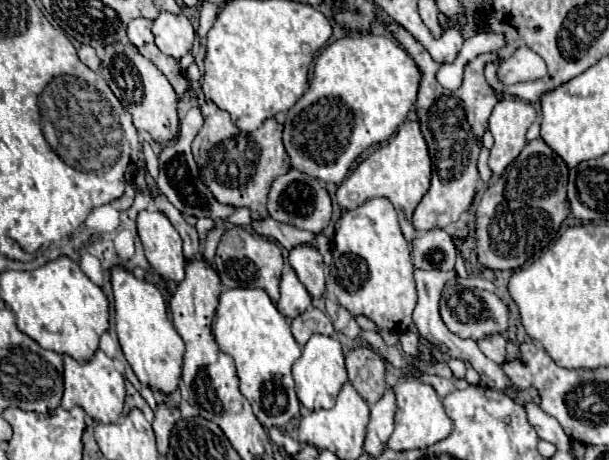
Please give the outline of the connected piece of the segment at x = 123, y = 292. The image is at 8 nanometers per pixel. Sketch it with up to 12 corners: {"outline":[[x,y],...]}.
{"outline":[[112,269],[116,333],[142,385],[172,395],[184,341],[162,293]]}

